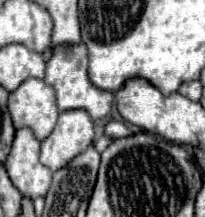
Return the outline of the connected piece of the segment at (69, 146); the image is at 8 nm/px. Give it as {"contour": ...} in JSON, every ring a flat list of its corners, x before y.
{"contour":[[80,109,62,111,52,135,42,141,40,161,56,171,72,161,80,151,90,147,92,141,94,121,90,119,90,115]]}

